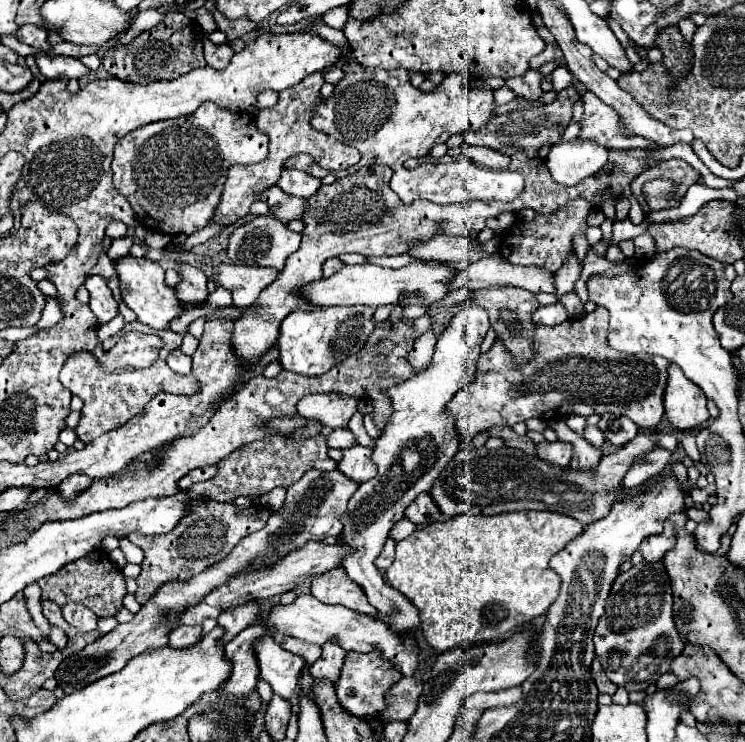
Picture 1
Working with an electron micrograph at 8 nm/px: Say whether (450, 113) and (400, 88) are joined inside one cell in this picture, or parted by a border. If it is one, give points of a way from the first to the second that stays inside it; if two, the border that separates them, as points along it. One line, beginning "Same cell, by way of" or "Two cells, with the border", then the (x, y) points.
Same cell, by way of (443, 108), (413, 108)

